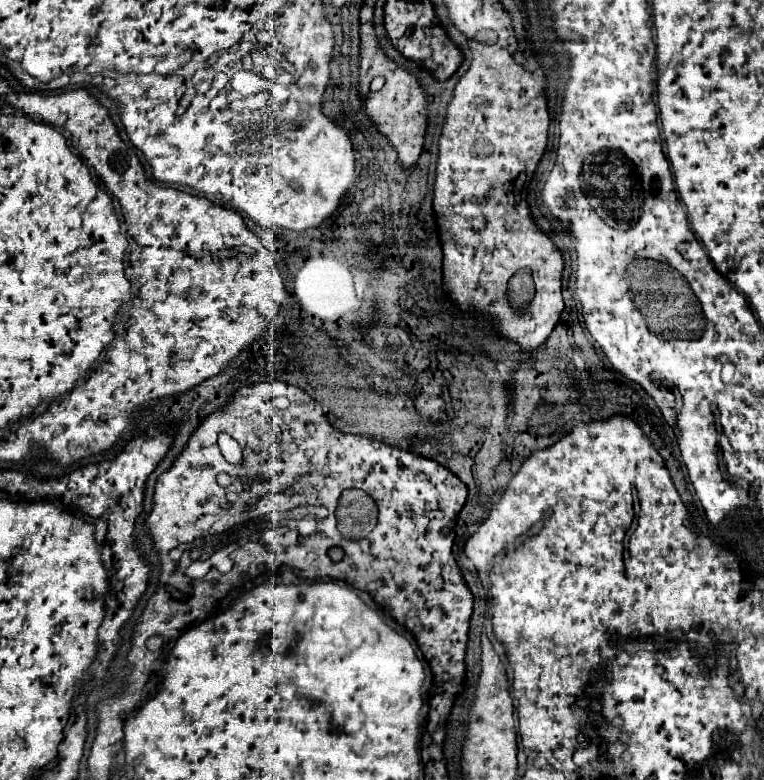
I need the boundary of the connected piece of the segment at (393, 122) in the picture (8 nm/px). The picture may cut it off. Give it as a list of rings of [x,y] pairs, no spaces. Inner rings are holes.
[[[361,30],[361,50],[359,50],[359,96],[363,98],[363,106],[367,116],[375,122],[379,132],[391,142],[395,148],[399,162],[403,168],[411,168],[423,148],[425,142],[425,124],[427,124],[427,110],[425,110],[425,92],[419,82],[409,76],[405,70],[399,70],[377,44],[377,36],[373,30]],[[375,76],[385,78],[385,86],[379,92],[371,92],[369,84]]]

